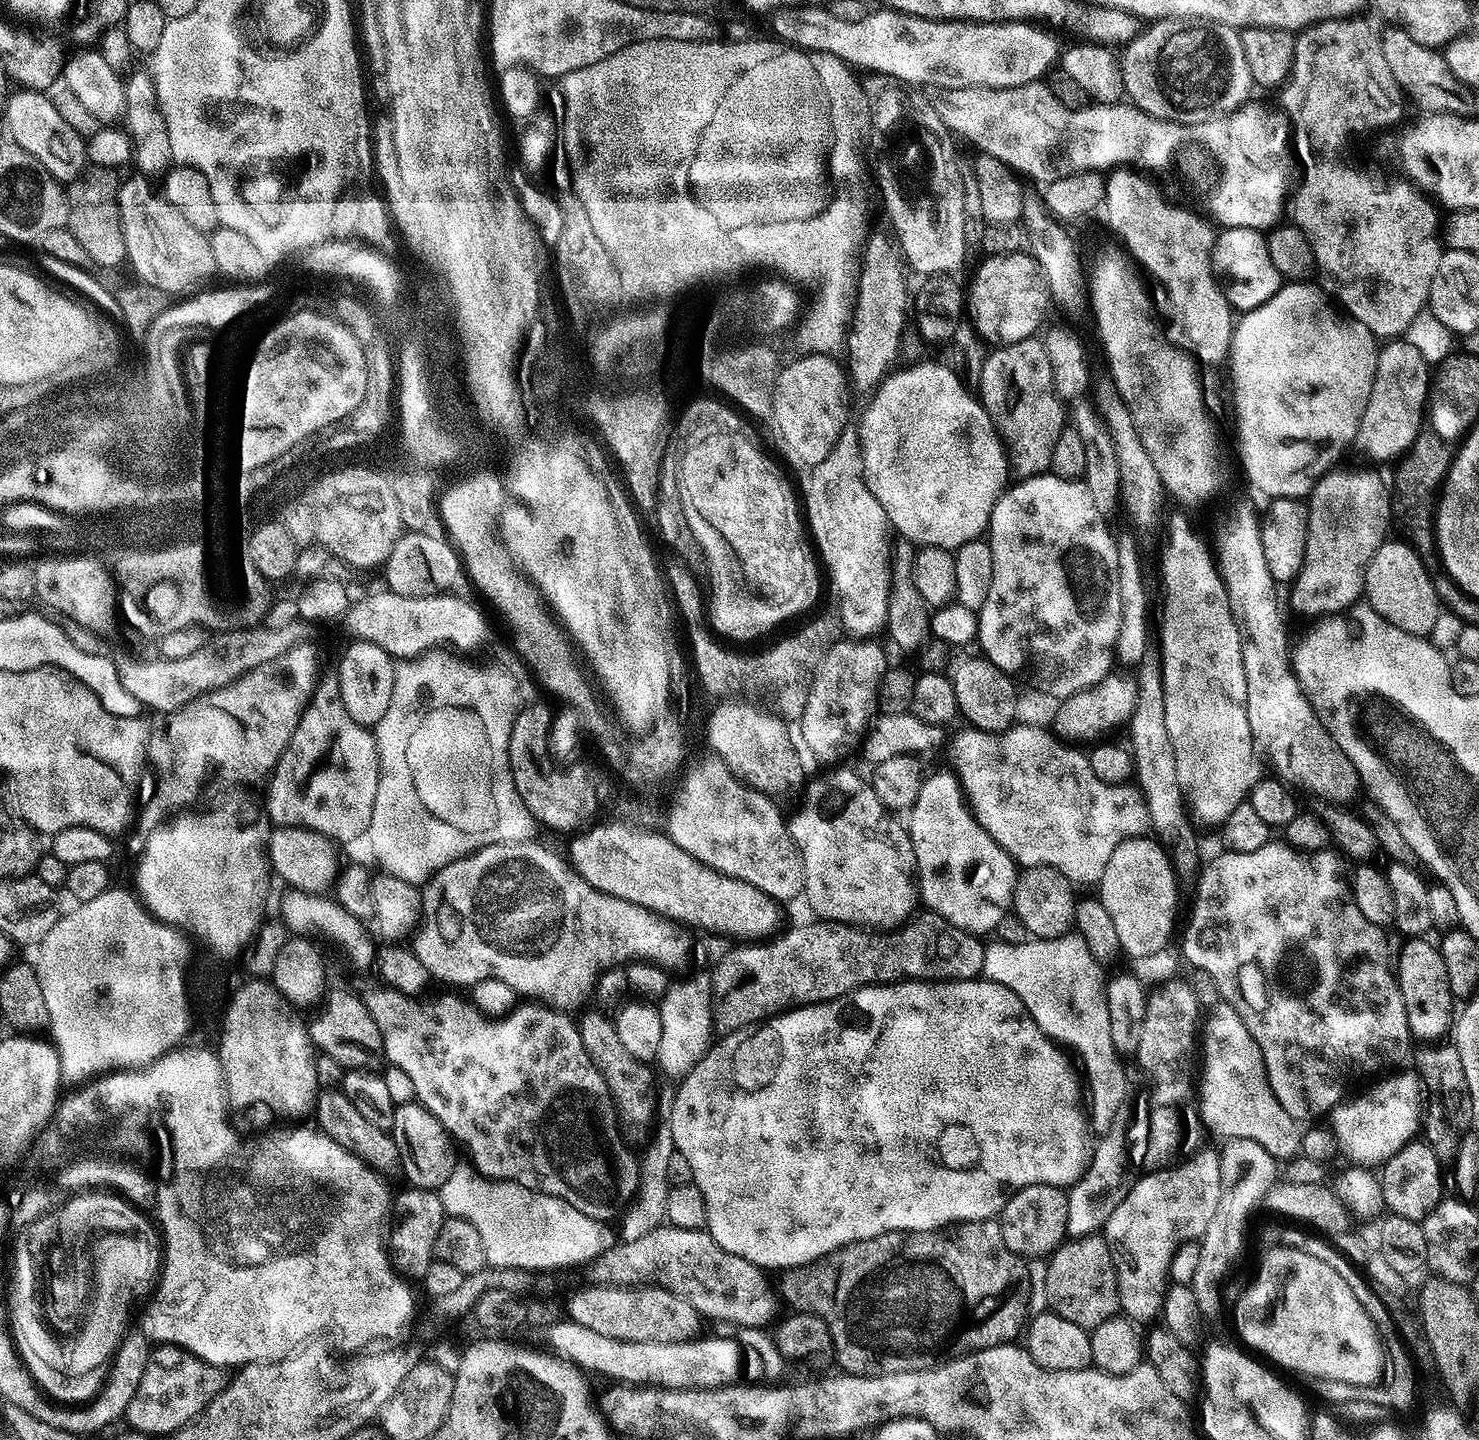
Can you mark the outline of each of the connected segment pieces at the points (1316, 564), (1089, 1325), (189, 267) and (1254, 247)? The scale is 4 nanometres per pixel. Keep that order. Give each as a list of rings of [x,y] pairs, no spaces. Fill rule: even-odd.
[[[1337,467],[1330,471],[1312,487],[1312,495],[1307,497],[1308,533],[1306,534],[1306,554],[1302,562],[1300,575],[1291,585],[1292,604],[1300,612],[1306,612],[1311,618],[1320,618],[1325,614],[1340,614],[1361,599],[1364,590],[1364,571],[1378,546],[1386,539],[1384,531],[1388,528],[1390,504],[1380,493],[1380,480],[1370,474],[1357,476],[1354,472]]]
[[[1093,1234],[1065,1243],[1056,1249],[1046,1265],[1047,1303],[1051,1311],[1066,1318],[1066,1322],[1074,1322],[1074,1326],[1091,1330],[1121,1311],[1116,1267],[1103,1235]]]
[[[143,174],[131,175],[120,180],[119,198],[122,234],[128,251],[127,263],[129,265],[132,263],[133,270],[141,276],[140,280],[152,288],[171,294],[177,294],[177,292],[188,294],[199,289],[204,284],[203,280],[210,279],[215,274],[216,268],[218,269],[218,261],[212,249],[211,239],[207,235],[203,236],[200,233],[203,231],[197,225],[192,224],[190,218],[186,218],[186,214],[178,210],[178,206],[171,204],[167,196],[158,191],[157,185],[156,188],[152,185],[155,183],[149,177]]]
[[[1224,228],[1217,231],[1216,241],[1212,244],[1212,273],[1216,275],[1216,284],[1222,290],[1226,302],[1237,313],[1243,314],[1262,306],[1282,286],[1282,277],[1270,259],[1270,250],[1265,233],[1259,228]]]

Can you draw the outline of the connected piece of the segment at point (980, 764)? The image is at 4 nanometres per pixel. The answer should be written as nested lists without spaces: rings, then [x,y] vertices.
[[[1017,722],[999,734],[967,731],[956,736],[959,744],[952,748],[951,771],[960,777],[960,787],[964,789],[972,815],[1021,869],[1045,864],[1058,870],[1073,885],[1096,886],[1106,870],[1106,862],[1110,862],[1120,843],[1149,831],[1148,807],[1139,787],[1128,782],[1102,782],[1094,774],[1089,757],[1076,749],[1079,747],[1057,738],[1049,729],[1048,733],[1044,728]]]

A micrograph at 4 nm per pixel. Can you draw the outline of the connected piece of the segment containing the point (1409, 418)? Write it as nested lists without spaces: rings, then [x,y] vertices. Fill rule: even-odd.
[[[1392,338],[1388,344],[1376,353],[1376,369],[1374,370],[1374,382],[1370,390],[1370,398],[1366,402],[1366,410],[1360,419],[1360,431],[1358,444],[1364,447],[1364,452],[1372,460],[1392,460],[1404,455],[1416,437],[1422,431],[1420,419],[1424,416],[1424,403],[1430,400],[1430,365],[1422,358],[1422,354],[1404,338]]]

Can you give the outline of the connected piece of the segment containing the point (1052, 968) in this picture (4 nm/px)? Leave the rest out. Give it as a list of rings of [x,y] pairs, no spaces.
[[[1069,934],[1067,936],[1059,936],[1058,938],[1050,938],[1049,940],[1037,940],[1029,938],[1024,944],[1012,945],[1001,942],[993,942],[988,944],[984,950],[984,970],[983,975],[987,979],[998,982],[1002,986],[1006,986],[1018,994],[1018,998],[1024,1004],[1024,1011],[1027,1015],[1032,1017],[1032,1020],[1037,1026],[1048,1035],[1050,1040],[1055,1040],[1057,1045],[1063,1046],[1065,1049],[1071,1050],[1073,1053],[1080,1052],[1080,1064],[1082,1069],[1082,1076],[1085,1080],[1088,1079],[1088,1086],[1086,1082],[1086,1112],[1090,1117],[1090,1124],[1093,1129],[1108,1128],[1116,1120],[1116,1115],[1120,1112],[1120,1107],[1124,1104],[1124,1095],[1128,1092],[1128,1080],[1124,1077],[1124,1068],[1120,1065],[1121,1057],[1118,1055],[1114,1042],[1110,1038],[1110,1010],[1106,1006],[1106,994],[1104,993],[1104,986],[1106,983],[1106,972],[1099,960],[1094,958],[1094,954],[1090,954],[1090,946],[1086,946],[1086,942],[1079,934]]]

